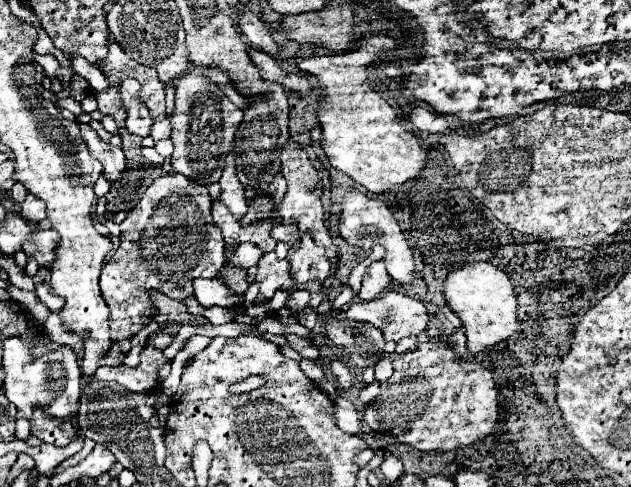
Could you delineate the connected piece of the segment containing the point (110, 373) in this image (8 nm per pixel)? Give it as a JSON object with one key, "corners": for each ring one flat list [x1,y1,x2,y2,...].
{"corners":[[145,346,141,350,141,362,135,368,129,368,125,364,121,366,101,366,97,370,97,376,105,376,107,380,119,382,129,392,149,392,159,384,159,376,163,366,167,364,167,374,171,370,171,362,165,358,165,354,157,348]]}

